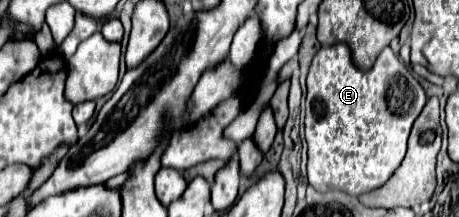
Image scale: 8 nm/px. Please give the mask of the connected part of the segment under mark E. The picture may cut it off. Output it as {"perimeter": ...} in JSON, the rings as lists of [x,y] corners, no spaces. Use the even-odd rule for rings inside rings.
{"perimeter":[[[347,44],[321,46],[311,62],[307,76],[305,140],[309,146],[309,184],[319,192],[343,190],[351,196],[361,196],[383,186],[403,162],[409,130],[423,110],[425,102],[427,98],[421,84],[417,82],[417,78],[413,78],[411,70],[391,52],[391,48],[385,48],[373,68],[365,70],[363,74],[359,68],[353,66]]]}

